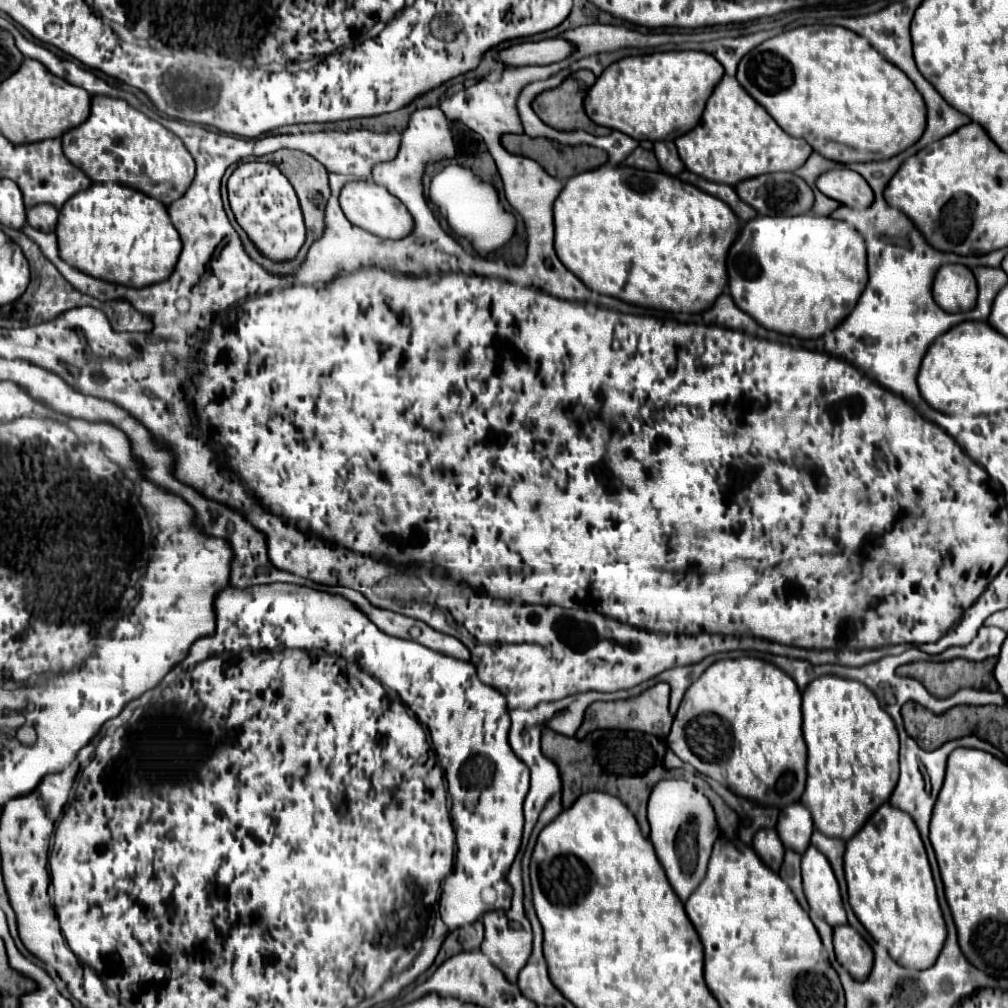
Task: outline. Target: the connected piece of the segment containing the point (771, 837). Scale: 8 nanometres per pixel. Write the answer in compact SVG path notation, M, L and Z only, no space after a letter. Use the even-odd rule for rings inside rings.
M760 829L754 835L754 851L758 857L772 869L778 871L784 859L784 845L776 833L776 829Z

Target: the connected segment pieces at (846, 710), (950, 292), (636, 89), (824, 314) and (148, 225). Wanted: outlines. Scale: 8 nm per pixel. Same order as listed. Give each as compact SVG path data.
M822 675L814 679L802 693L802 731L808 747L808 777L802 803L812 813L814 827L828 835L848 841L866 819L888 801L898 781L898 733L892 717L880 709L874 693L858 683L838 675Z
M942 265L932 287L934 301L948 313L970 311L976 305L976 279L964 265Z
M664 51L624 57L602 71L584 99L584 109L594 123L618 129L636 141L674 141L696 127L706 99L722 75L722 65L704 51Z
M812 213L796 217L756 215L746 221L728 251L726 265L730 295L742 311L766 329L802 339L820 337L826 331L832 331L852 311L868 283L864 237L850 223Z
M92 183L88 189L68 199L66 205L60 209L56 235L60 255L62 259L66 259L66 263L80 267L80 271L88 275L126 287L144 287L168 279L182 251L180 235L168 217L166 205L138 189L120 183Z

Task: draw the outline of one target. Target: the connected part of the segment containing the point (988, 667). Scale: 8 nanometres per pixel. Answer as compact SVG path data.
M996 657L984 659L980 663L968 659L950 659L942 663L934 661L914 661L898 667L898 675L918 679L934 697L948 697L952 691L962 687L988 689L998 691L998 683L994 679Z

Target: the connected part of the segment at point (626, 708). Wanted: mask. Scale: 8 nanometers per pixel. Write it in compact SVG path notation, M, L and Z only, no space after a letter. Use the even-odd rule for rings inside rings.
M656 683L654 687L646 689L638 697L610 701L610 703L592 703L586 709L584 727L586 729L636 729L636 731L646 731L660 739L666 739L670 733L670 725L672 725L672 715L668 711L668 699L670 699L670 685Z

